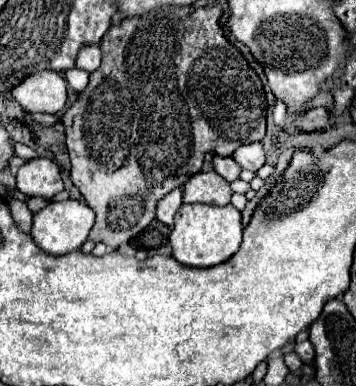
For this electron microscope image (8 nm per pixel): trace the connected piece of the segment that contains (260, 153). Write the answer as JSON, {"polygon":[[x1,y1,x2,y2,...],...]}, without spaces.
{"polygon":[[260,142,246,144,246,146,240,146,240,148,232,154,232,158,240,164,240,168,258,172,258,168,264,166,264,148,262,148]]}

